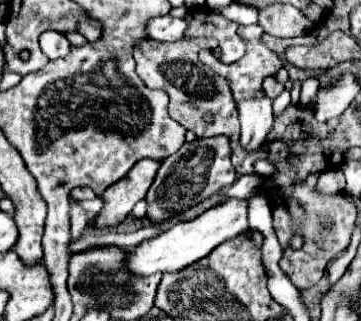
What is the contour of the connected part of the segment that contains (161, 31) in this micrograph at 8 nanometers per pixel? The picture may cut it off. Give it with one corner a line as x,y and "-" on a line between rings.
154,17
148,23
148,37
156,41
180,41
184,39
188,23
184,19
174,19
174,17

